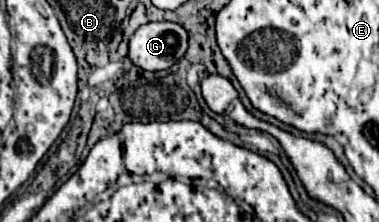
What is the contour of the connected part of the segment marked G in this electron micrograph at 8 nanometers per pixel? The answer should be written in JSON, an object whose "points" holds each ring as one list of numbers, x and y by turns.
{"points":[[169,21,141,25,129,41,129,59,145,71,163,71,187,51,187,31]]}

